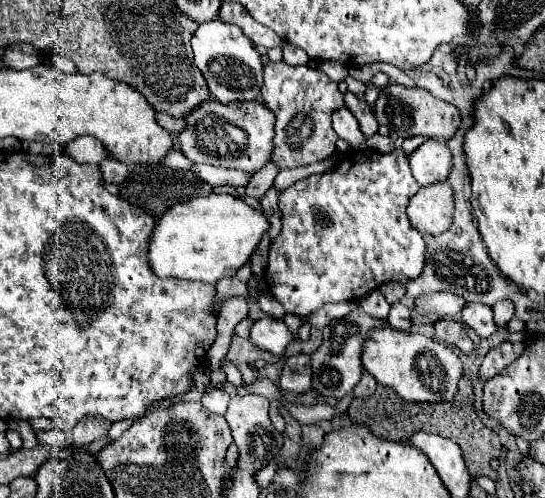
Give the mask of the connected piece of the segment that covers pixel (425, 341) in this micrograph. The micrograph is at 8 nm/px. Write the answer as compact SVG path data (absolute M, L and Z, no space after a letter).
M393 328L373 330L369 334L363 350L363 368L407 402L449 402L457 394L457 382L463 376L461 358L453 348L423 334Z

